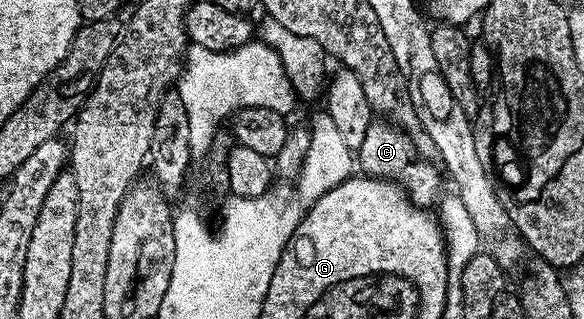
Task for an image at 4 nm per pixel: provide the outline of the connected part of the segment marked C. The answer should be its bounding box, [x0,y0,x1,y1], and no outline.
[358,118,442,210]

